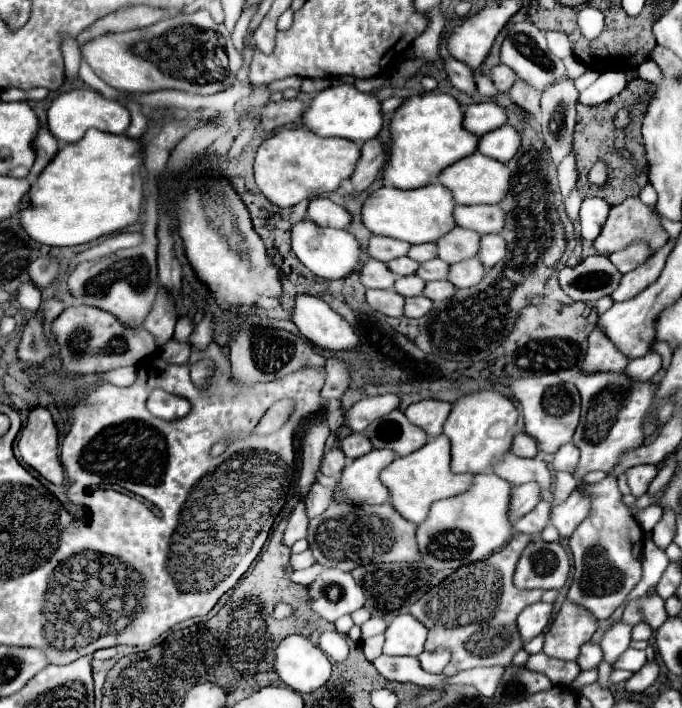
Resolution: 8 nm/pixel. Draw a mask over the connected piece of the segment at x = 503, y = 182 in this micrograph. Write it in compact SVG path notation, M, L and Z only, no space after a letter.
M474 152L472 156L458 160L450 168L446 168L438 176L438 182L452 190L456 204L498 204L510 190L510 168L494 158Z

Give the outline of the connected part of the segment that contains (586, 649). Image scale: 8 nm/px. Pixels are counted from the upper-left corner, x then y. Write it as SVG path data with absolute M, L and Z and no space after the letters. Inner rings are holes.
M586 642L586 644L582 646L582 654L578 656L580 670L592 670L592 668L596 668L600 662L602 662L602 650L600 650L600 646Z

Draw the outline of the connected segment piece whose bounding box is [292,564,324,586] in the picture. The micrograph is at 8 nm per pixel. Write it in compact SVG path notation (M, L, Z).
M314 564L314 566L306 568L306 570L296 570L296 572L292 574L292 580L294 580L296 584L302 584L302 586L310 586L310 582L314 580L314 576L322 574L322 570L324 570L324 566L322 566L322 564Z

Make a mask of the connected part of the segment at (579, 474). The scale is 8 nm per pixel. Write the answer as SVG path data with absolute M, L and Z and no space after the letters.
M578 372L574 376L574 384L582 396L582 416L572 438L580 450L580 460L572 476L582 480L592 470L610 472L618 464L622 452L642 446L642 420L652 408L658 386L650 382L634 382L624 372Z

